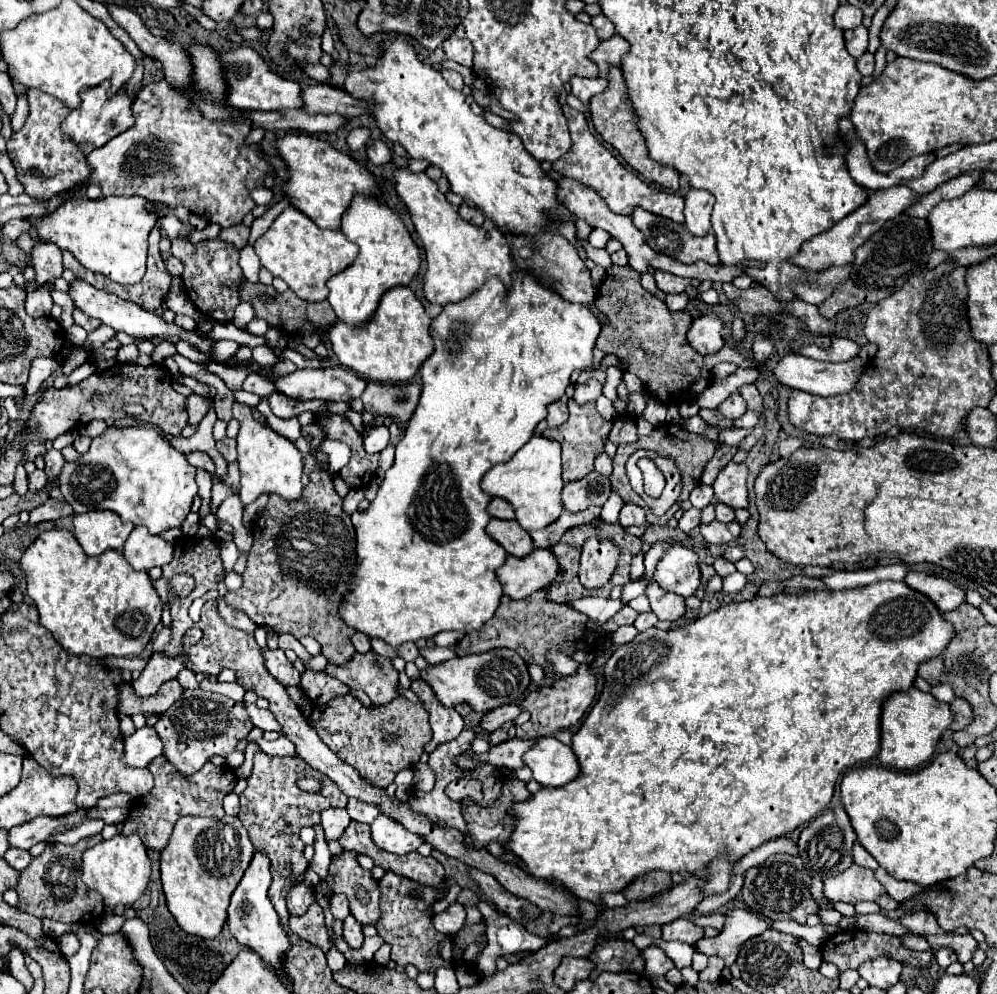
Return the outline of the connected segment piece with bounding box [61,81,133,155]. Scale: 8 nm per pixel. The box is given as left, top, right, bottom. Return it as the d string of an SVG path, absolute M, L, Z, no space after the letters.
M107 81L101 83L99 87L85 89L81 93L81 107L71 111L69 117L61 123L61 129L71 137L73 143L77 143L83 149L85 155L97 147L103 147L107 141L111 141L113 137L117 137L119 133L127 131L133 125L133 115L131 115L133 99L125 95L125 89L121 89L113 99L107 99L107 89L109 89Z

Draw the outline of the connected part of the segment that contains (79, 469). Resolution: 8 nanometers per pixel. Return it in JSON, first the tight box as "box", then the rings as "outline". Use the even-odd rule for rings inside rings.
{"box":[59,427,197,535],"outline":[[[107,427],[99,437],[93,439],[85,455],[81,455],[75,463],[65,463],[59,475],[59,489],[75,513],[109,509],[115,511],[123,521],[143,525],[151,535],[159,535],[167,529],[181,527],[183,519],[189,515],[193,499],[197,495],[195,475],[197,469],[187,461],[187,455],[177,451],[159,433],[143,427]]]}

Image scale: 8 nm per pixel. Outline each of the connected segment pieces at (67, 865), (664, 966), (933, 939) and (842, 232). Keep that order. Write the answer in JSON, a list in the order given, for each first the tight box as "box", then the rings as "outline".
[{"box":[15,835,105,923],"outline":[[[95,835],[89,839],[79,841],[77,845],[61,845],[55,843],[51,847],[47,847],[39,857],[33,859],[33,863],[21,871],[21,879],[15,887],[17,895],[19,895],[19,911],[31,913],[35,917],[49,917],[61,923],[91,923],[97,917],[101,917],[105,905],[103,899],[97,891],[91,891],[89,897],[89,889],[85,887],[85,883],[81,881],[81,855],[85,849],[101,843],[103,837]]]},{"box":[641,945,673,977],"outline":[[[655,945],[643,949],[641,957],[645,961],[645,977],[665,977],[665,973],[673,967],[673,961],[665,955],[665,951]]]},{"box":[927,935,979,963],"outline":[[[927,935],[927,941],[933,949],[941,945],[949,945],[951,949],[955,947],[957,949],[955,953],[959,955],[959,963],[967,963],[979,947],[979,943],[971,935]]]},{"box":[791,185,921,271],"outline":[[[895,185],[895,187],[889,187],[889,189],[871,191],[869,201],[863,207],[859,207],[851,215],[847,215],[845,219],[835,223],[829,231],[813,237],[809,243],[803,245],[803,249],[791,261],[795,265],[811,269],[811,271],[823,271],[823,269],[829,269],[833,265],[851,263],[853,261],[853,251],[861,243],[865,243],[865,239],[869,239],[869,235],[877,233],[883,227],[885,221],[895,219],[897,215],[901,215],[905,209],[909,209],[919,199],[921,199],[921,195],[913,195],[913,191],[909,191],[909,187],[905,187],[905,185]]]}]

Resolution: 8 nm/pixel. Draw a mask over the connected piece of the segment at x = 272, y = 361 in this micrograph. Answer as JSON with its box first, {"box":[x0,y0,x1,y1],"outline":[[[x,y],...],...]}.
{"box":[252,345,278,366],"outline":[[[266,345],[255,347],[252,350],[252,359],[262,366],[273,366],[278,362],[277,356]]]}

